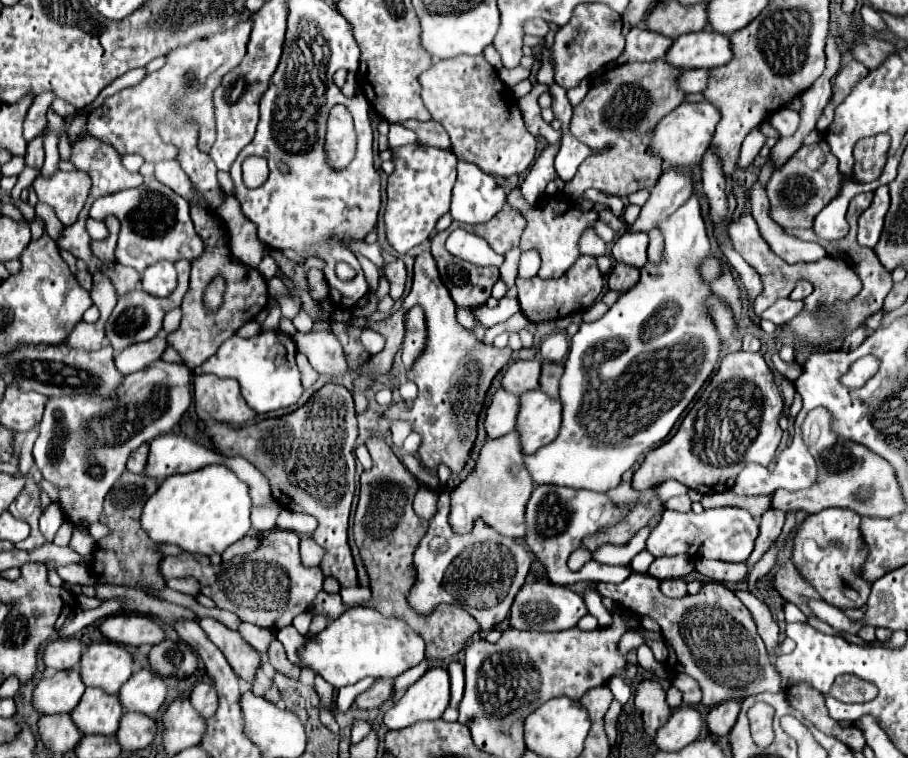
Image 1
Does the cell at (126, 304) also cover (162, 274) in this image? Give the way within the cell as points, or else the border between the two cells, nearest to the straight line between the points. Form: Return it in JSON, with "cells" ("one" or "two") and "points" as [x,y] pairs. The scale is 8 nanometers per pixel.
{"cells":"two","points":[[139,287],[155,297],[165,298],[172,295],[178,285],[178,273],[174,262]]}

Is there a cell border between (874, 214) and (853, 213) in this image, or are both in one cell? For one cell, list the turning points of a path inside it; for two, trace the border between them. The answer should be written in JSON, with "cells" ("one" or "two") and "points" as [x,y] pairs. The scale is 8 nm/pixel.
{"cells":"two","points":[[874,192],[872,203],[859,217],[856,236],[858,246],[874,248]]}

